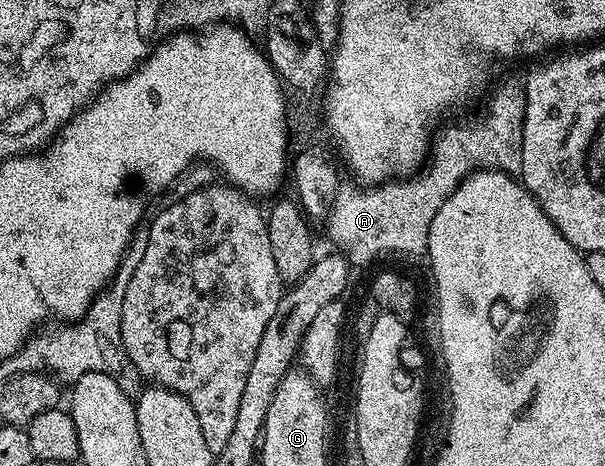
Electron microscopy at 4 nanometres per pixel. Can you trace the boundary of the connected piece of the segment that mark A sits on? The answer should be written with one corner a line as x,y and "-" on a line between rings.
507,80
495,88
487,109
480,116
467,120
464,124
451,124
443,133
434,137
429,149
429,159
418,174
410,178
399,178
394,182
371,186
371,196
363,196
363,186
340,187
337,197
337,212
339,208
339,224
331,224
327,232
336,249
342,252
354,265
367,264
386,252
404,252
407,256
426,253
429,226
433,226
433,218
437,210
445,203
445,198
457,190
457,186
466,176
474,172
482,172
485,168
493,168
496,172
522,173
521,154
523,153
523,111
527,94
522,83

